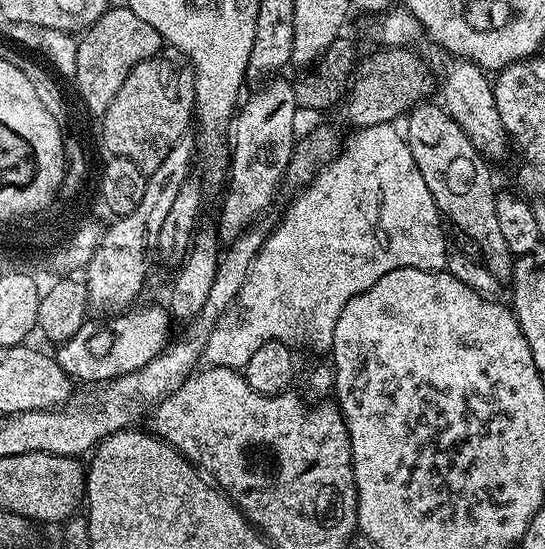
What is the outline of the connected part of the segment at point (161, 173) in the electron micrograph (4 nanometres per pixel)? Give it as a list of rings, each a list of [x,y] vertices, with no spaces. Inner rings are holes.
[[[185,133],[170,149],[166,161],[158,165],[148,175],[146,193],[138,209],[129,215],[121,215],[111,220],[112,224],[103,228],[100,244],[94,249],[86,268],[88,298],[108,311],[109,316],[119,315],[131,308],[137,302],[140,290],[148,279],[148,254],[153,254],[158,237],[158,229],[162,229],[162,220],[168,215],[174,205],[174,197],[178,197],[178,189],[182,189],[182,181],[193,174],[192,150],[198,147],[195,134]],[[88,274],[88,275],[87,275]]]

